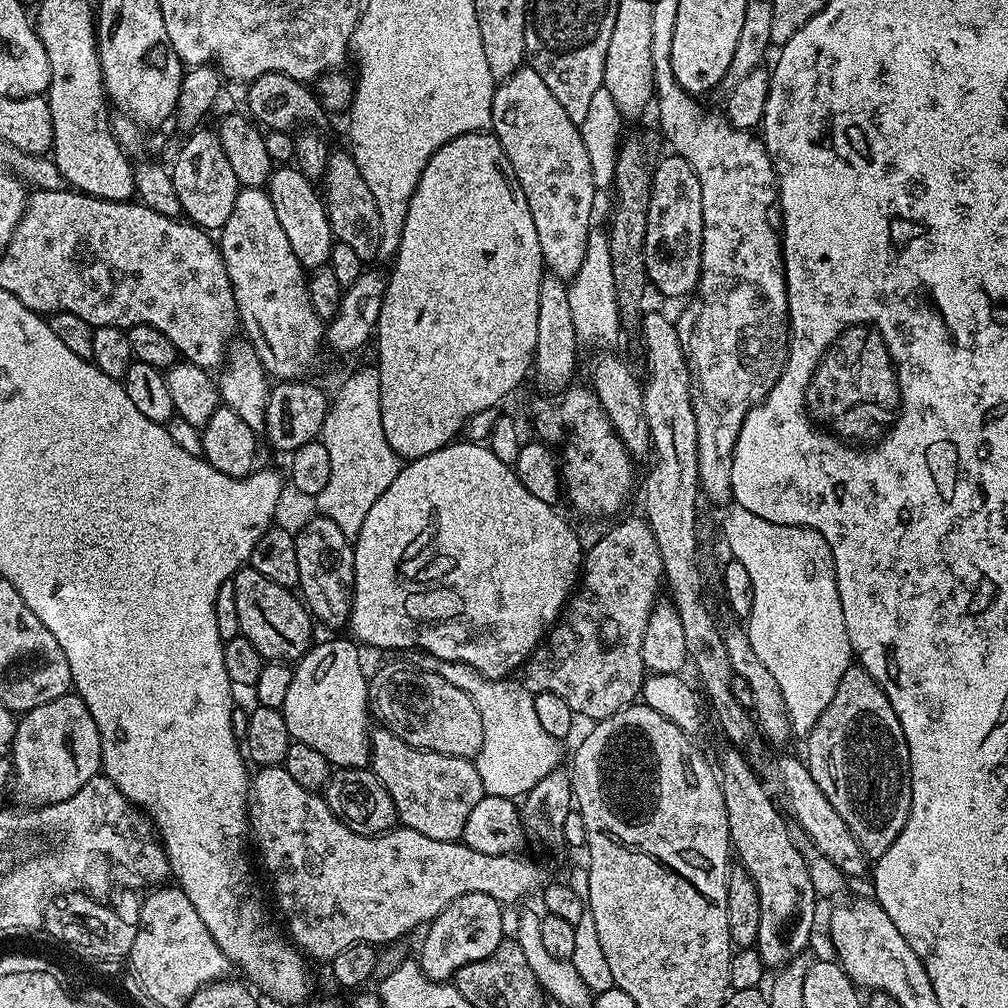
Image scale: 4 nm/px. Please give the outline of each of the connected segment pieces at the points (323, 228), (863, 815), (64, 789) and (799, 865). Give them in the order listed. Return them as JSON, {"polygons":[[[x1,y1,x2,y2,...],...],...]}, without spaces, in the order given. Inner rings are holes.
{"polygons":[[[295,166,288,168,273,167,272,176,268,179,266,191,270,202,274,202,274,210,278,214,278,222,294,249,294,258,306,270,325,267,332,258,334,237,328,221,323,195,317,185,305,178]],[[853,666,846,670,846,674,842,674,842,682,830,706,818,718,814,730,806,737,806,744,806,763,810,778,818,782,818,790,826,794,830,806,834,806,838,814,842,814,842,822,850,826,850,834,854,834,864,855,875,858,886,854,886,850,890,850,890,842,898,838,910,814,912,767,906,734,902,734,902,722,898,722,898,714,894,714,890,698,886,698,886,694,874,682,874,678,870,678,867,670]],[[69,694,54,698,54,702,42,702,42,706,34,706,34,710,23,713,16,721,16,733,10,745,15,795,16,792,20,795,21,805,24,806,53,804,74,798,74,794,78,794,78,790,82,790,82,786,86,786,86,782,101,771,101,758,102,742,98,726,94,726,94,718,90,718,84,699]],[[724,746,721,750,718,779,726,802,728,838,735,859,736,856,740,859,741,866,748,871,747,879,758,892,758,938,754,947,765,969,779,970,799,957,811,942,818,897,814,882,810,882,810,870,792,841,785,813,776,809,775,802,768,797,763,782,751,767,755,768,736,748]]]}

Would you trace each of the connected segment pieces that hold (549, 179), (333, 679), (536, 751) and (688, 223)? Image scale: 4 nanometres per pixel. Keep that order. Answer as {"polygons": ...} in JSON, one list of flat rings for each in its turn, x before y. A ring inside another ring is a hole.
{"polygons":[[[523,66,497,83,490,131,506,150,526,194,545,269,565,282,572,281,586,255,588,232,594,227,592,207,598,196,594,174,590,174,590,154,586,154,579,127,570,122,536,71]],[[351,639,348,640,324,640,321,644,313,643,309,651,295,662,290,678,290,690,286,693,282,711,286,730,292,735,293,741,306,742,306,746,318,750,318,754,322,754,322,758,326,758,329,765,336,768,367,768,372,755,368,707,369,677,366,672,364,676,364,668,360,665,361,649]],[[508,678,508,692,504,692,504,696,496,696,496,704,492,704,492,708,478,708,482,720,482,749,479,752,484,752,484,760,488,760,488,764,475,765,485,795,519,799,524,795,520,788,528,792,531,789,528,784,534,787,542,780,540,772,548,774,559,767,561,743,539,725,535,711,532,711,532,716,524,716,528,708,534,708,534,694,528,697,528,704,524,704,524,696,520,696,520,692,529,691,521,681],[516,772,528,772,528,776,516,776],[496,784,500,784,500,788,496,788]],[[668,154,665,160,657,159,652,170,652,197,649,202,649,214,646,218,646,236,645,236,645,266,648,271,649,285,657,288,664,296,684,296,688,298,696,291,696,283,700,281,700,263,702,262,702,186,698,186,698,174,683,158,675,154]]]}

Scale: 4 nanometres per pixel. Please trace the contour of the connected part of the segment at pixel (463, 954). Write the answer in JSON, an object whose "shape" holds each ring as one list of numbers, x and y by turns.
{"shape":[[462,894,462,898,454,898,454,902,435,916,423,933,424,945,418,955,421,972,432,980,448,982,462,966,494,954,506,938,503,911,500,901,490,898,490,894]]}

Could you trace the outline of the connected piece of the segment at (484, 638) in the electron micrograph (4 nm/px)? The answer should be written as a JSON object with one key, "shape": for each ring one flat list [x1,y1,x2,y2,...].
{"shape":[[453,442,434,450,434,454,426,454,417,460,409,460,401,467,398,478,394,478,394,482,390,482,390,486,386,486,386,494,382,494,382,498,378,498,378,502,374,502,374,506,370,506,366,518,362,521,362,530,358,530,358,534,354,537,352,553,354,554,354,586,352,587,352,612,348,616,347,627,352,628,351,635,355,637,361,645,369,644,372,648,421,648,421,653,433,656,439,660,449,660,450,662,462,662,466,666,470,666,474,670,478,670,483,676,489,680,499,680,508,678,513,675,528,659,529,654,543,641,548,635,549,628,560,619,565,611,566,605,569,603,570,597,573,595,574,589,577,587,580,573,582,571,582,547,580,548,580,540,576,537,576,532,556,513,557,509,553,505,542,502,542,498,534,498,534,494,530,494,530,490,526,490,526,486,522,486,522,482,518,482,515,467,506,462,502,462,502,458,498,458,493,454,491,448,480,442]]}

